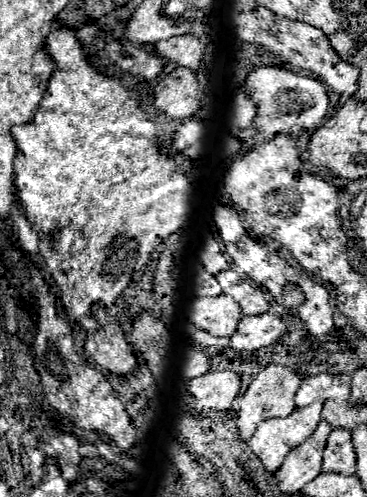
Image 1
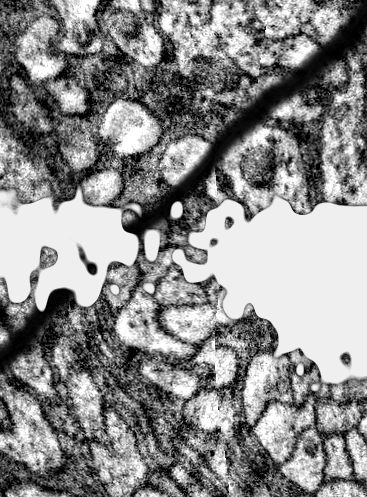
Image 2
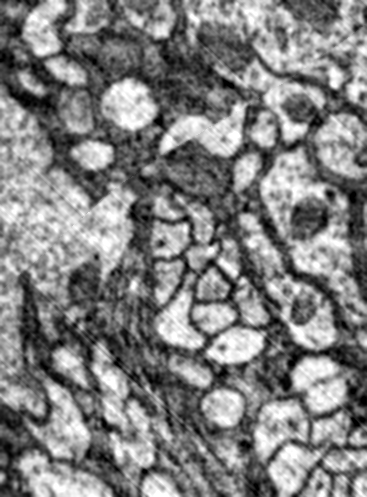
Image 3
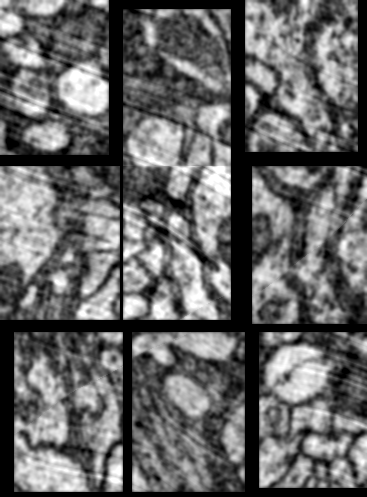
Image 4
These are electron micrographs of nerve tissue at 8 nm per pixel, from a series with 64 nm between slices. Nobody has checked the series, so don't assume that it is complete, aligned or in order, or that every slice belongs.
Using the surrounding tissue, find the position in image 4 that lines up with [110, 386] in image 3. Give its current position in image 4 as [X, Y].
[52, 391]

